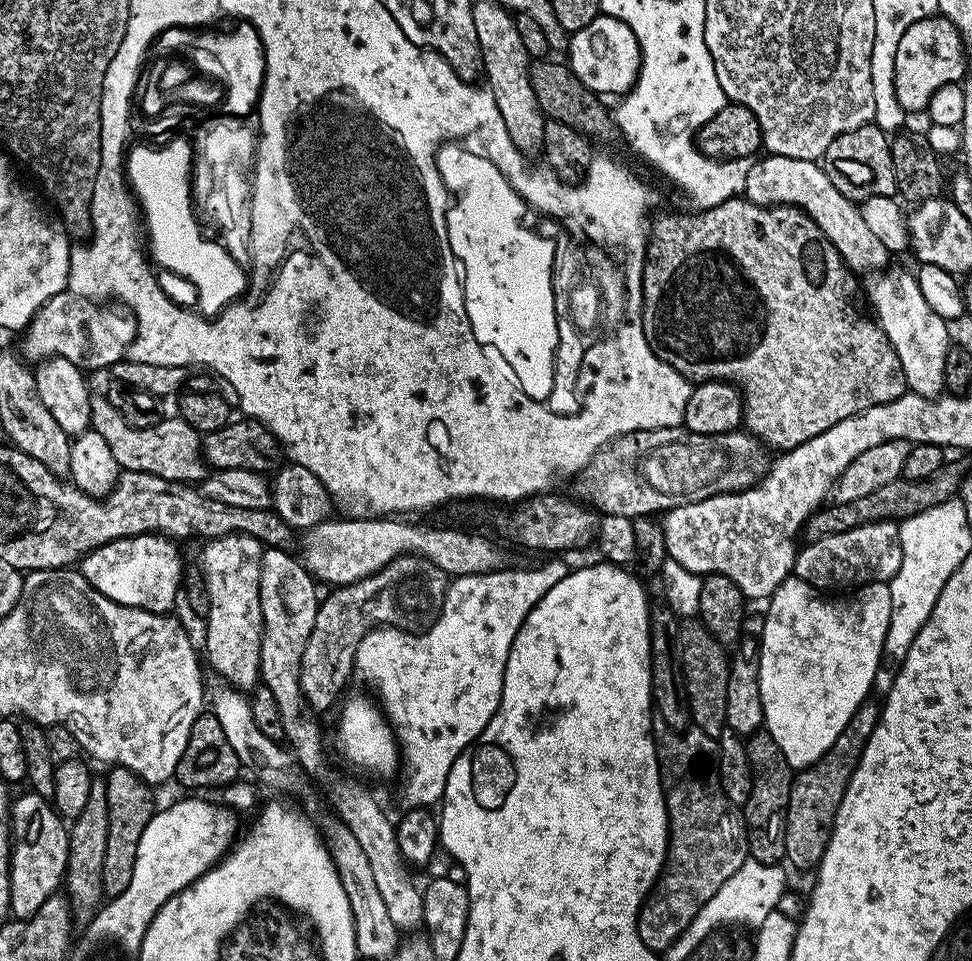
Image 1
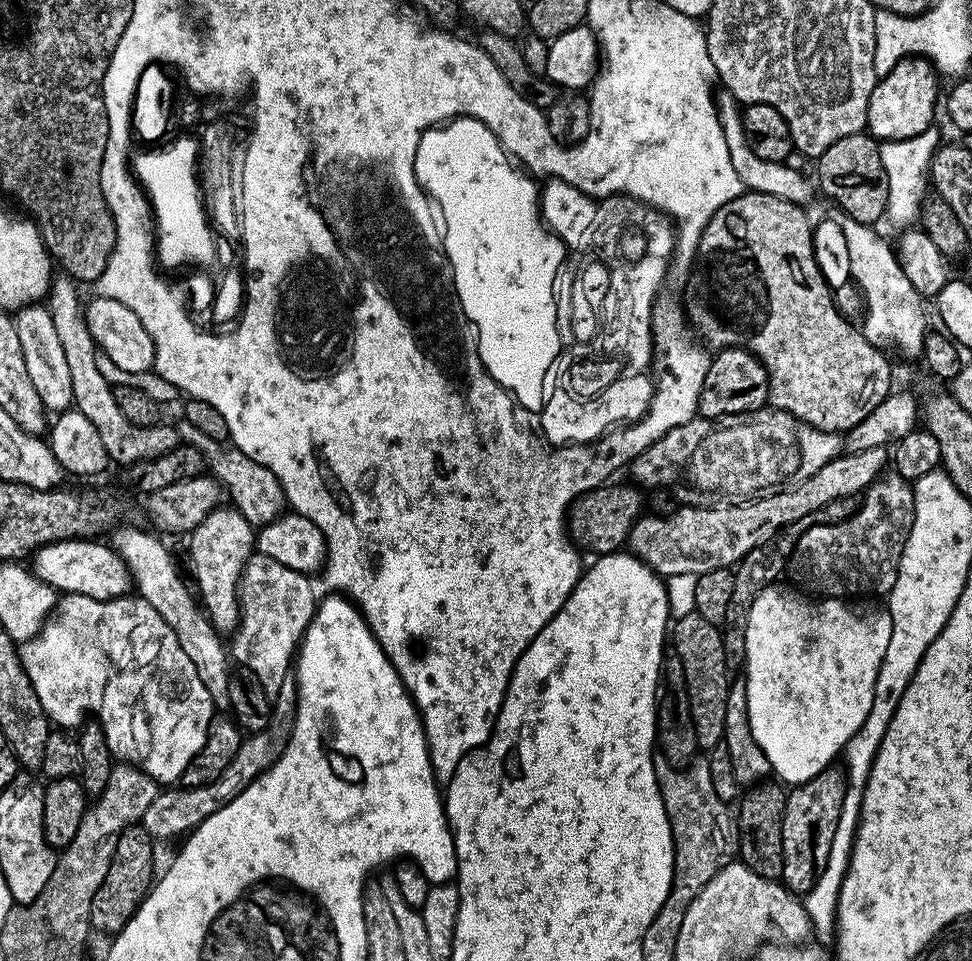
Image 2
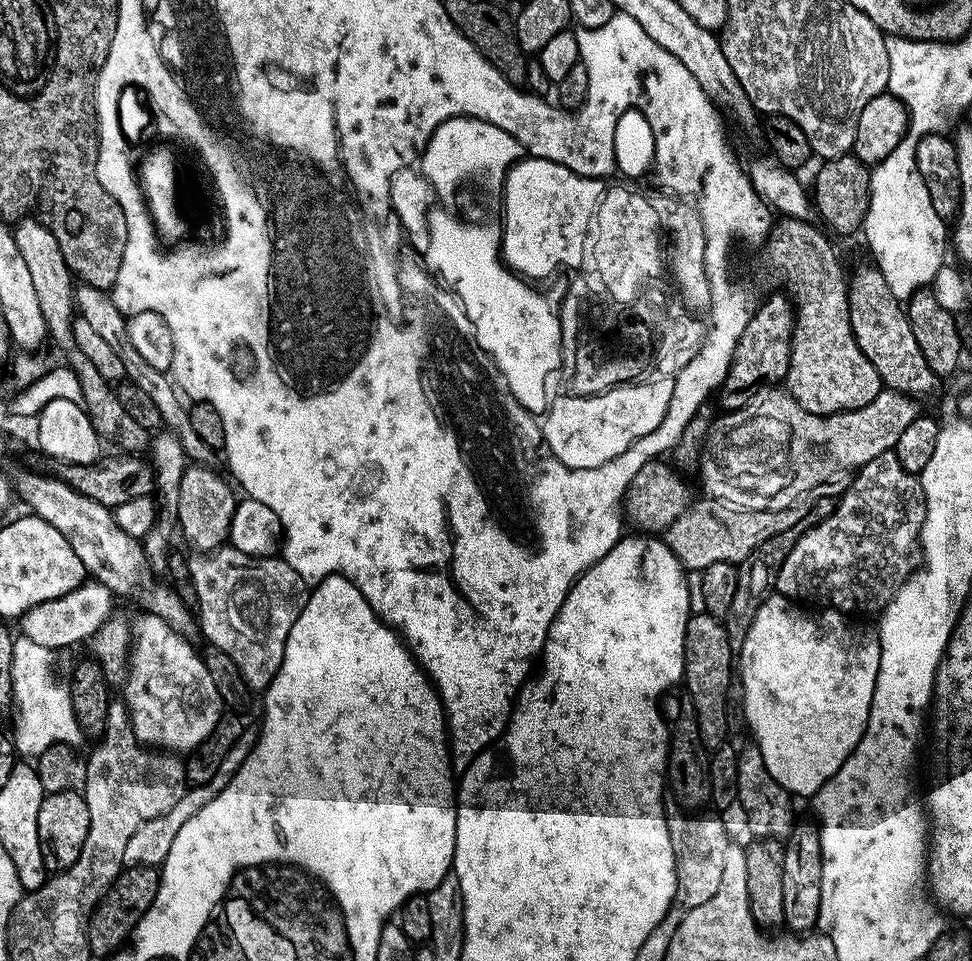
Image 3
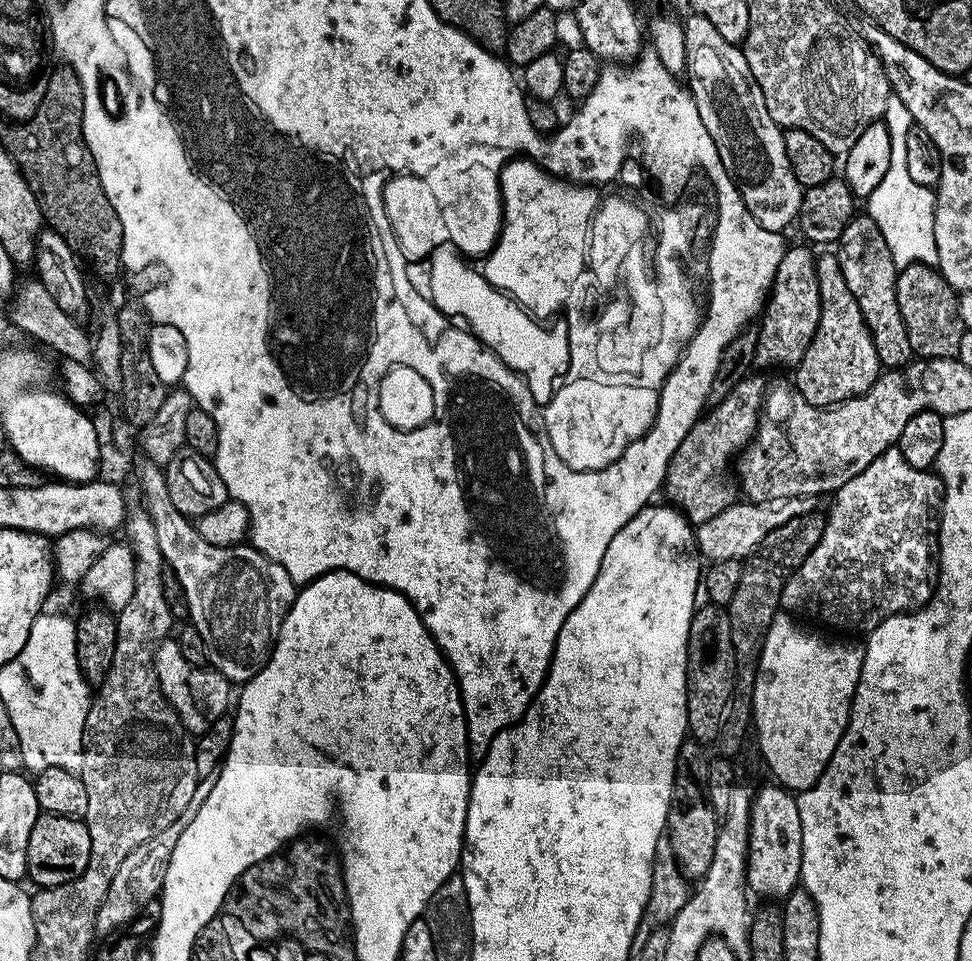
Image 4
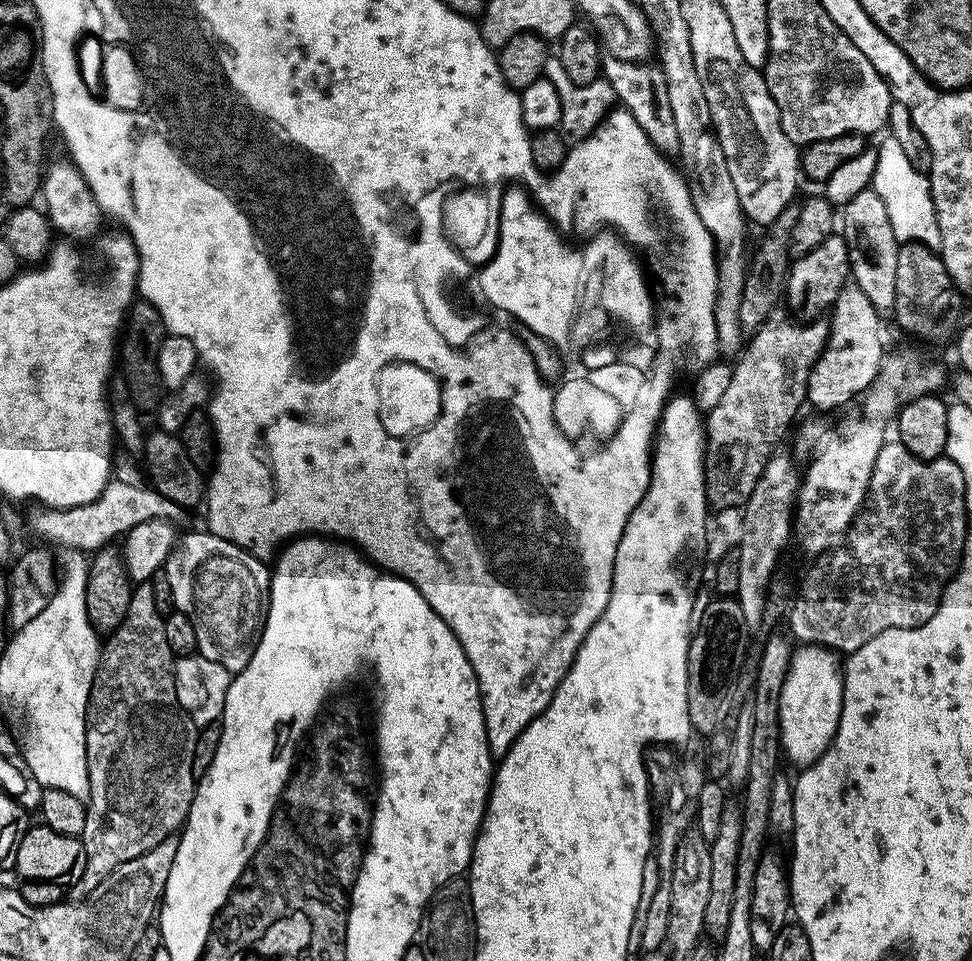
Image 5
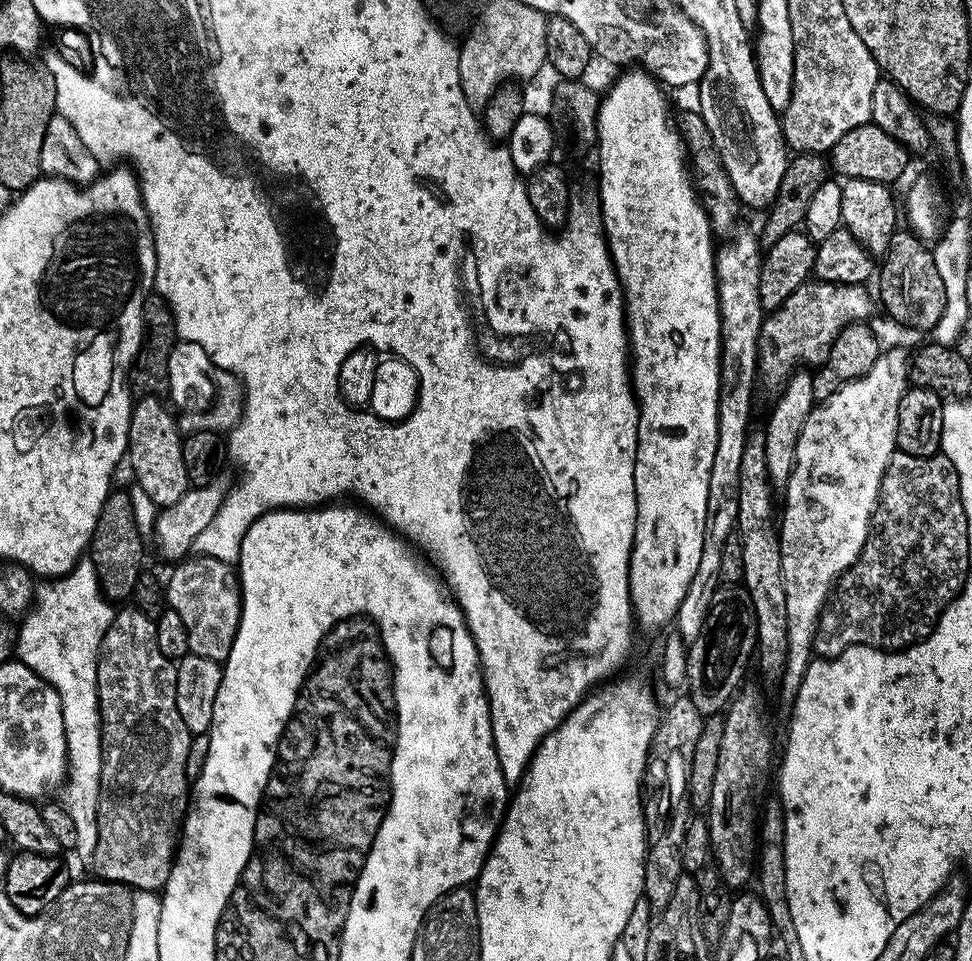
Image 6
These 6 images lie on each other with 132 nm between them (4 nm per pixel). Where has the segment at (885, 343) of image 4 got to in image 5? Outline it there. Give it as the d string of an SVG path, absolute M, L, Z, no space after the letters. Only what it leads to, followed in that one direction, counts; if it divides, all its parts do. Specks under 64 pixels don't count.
M871 187L862 194L850 198L850 202L842 208L842 235L848 243L848 266L851 283L857 284L874 302L874 306L882 313L887 313L896 302L896 275L898 274L898 250L894 229L890 226L889 215L882 198Z

